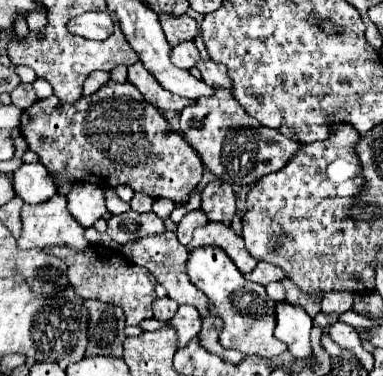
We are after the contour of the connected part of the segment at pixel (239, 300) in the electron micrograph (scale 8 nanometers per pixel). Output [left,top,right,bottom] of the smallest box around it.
[186,247,286,359]

